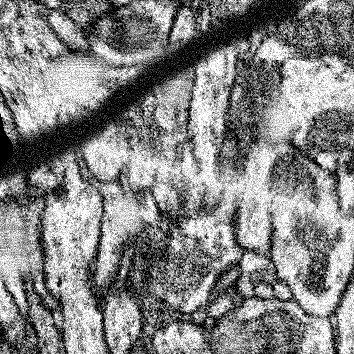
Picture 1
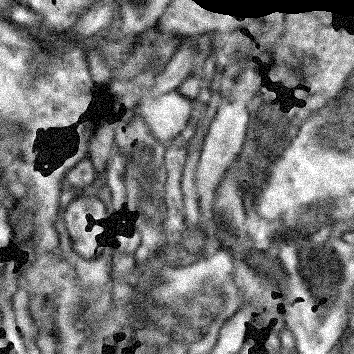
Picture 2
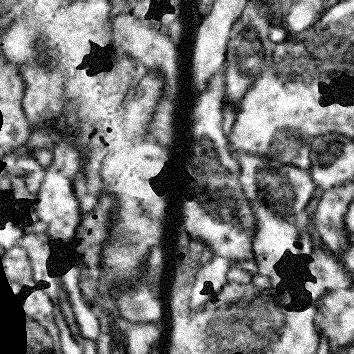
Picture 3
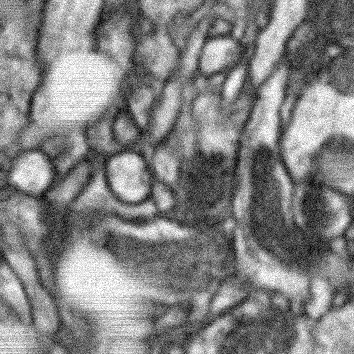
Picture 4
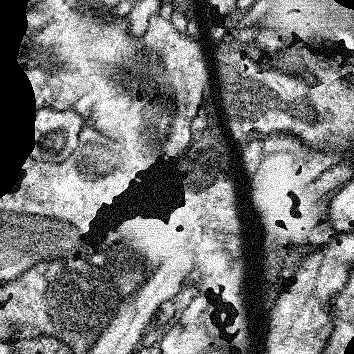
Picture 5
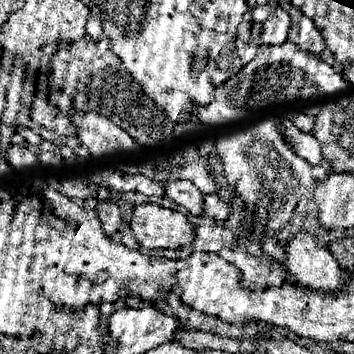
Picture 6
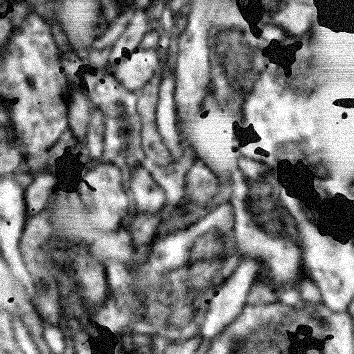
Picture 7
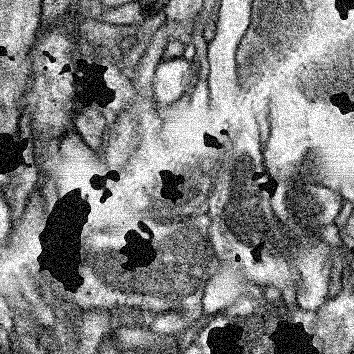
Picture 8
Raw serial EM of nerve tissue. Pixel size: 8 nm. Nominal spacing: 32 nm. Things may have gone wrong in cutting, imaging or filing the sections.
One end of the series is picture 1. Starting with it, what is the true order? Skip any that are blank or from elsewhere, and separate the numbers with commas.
1, 6, 2, 7, 3, 8, 4, 5

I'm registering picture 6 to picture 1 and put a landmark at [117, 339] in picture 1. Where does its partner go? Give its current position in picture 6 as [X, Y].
[316, 269]

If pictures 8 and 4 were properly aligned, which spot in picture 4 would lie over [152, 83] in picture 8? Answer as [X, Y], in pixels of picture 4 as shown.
[197, 54]

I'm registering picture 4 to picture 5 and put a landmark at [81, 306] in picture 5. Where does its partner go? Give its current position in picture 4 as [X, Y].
[337, 3]

